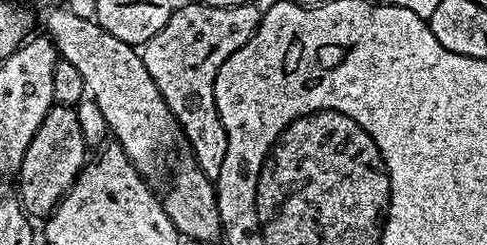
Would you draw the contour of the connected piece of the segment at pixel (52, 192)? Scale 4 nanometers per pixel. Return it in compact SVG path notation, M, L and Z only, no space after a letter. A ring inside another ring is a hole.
M52 105L41 127L37 127L37 135L33 135L33 143L29 143L17 174L17 200L32 218L46 218L59 204L71 184L79 178L87 152L89 146L83 138L76 110L69 105Z

